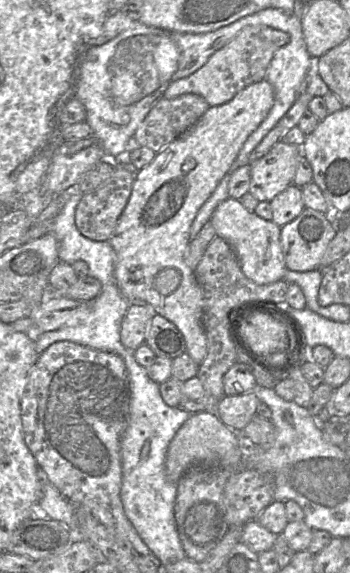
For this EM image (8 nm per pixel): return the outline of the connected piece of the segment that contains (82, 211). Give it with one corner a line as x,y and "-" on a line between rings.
114,164
111,176
101,186
82,195
75,211
75,225
85,238
104,242
110,239
129,200
136,172
132,165

